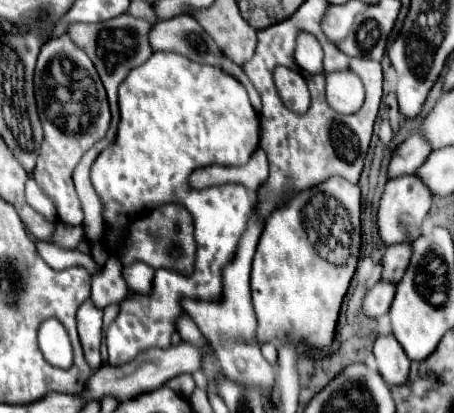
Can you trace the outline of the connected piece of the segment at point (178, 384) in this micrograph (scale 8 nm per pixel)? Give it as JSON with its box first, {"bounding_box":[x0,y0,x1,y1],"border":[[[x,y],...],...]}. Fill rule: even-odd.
{"bounding_box":[166,375,196,397],"border":[[[178,375],[178,377],[170,379],[170,381],[166,383],[166,387],[170,387],[172,391],[176,391],[176,393],[180,393],[180,395],[184,395],[184,397],[188,397],[188,395],[196,389],[192,375]]]}

